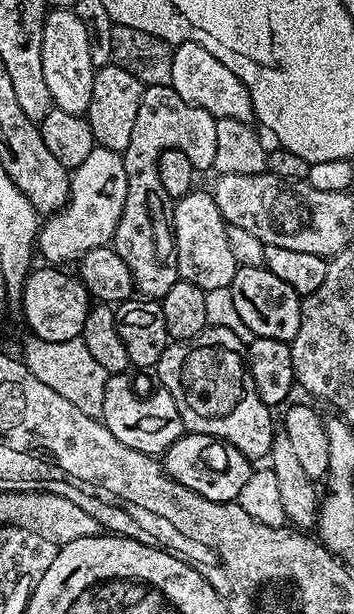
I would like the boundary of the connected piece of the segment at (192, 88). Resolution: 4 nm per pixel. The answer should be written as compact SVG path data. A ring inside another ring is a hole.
M181 41L173 48L170 79L172 89L178 91L178 95L182 95L182 99L186 99L186 103L210 111L210 115L214 118L244 122L253 120L250 91L242 83L242 79L238 79L238 75L234 75L234 71L230 71L230 67L226 67L226 63L214 59L214 55L210 55L210 51L206 51L206 47L202 47L198 43Z

